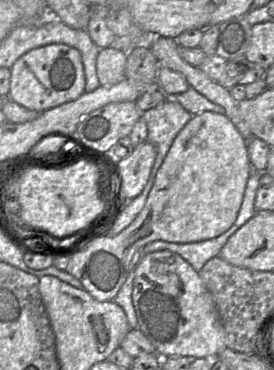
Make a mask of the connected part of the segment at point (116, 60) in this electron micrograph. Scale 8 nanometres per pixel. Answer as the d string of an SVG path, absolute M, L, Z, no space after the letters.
M112 46L101 48L96 61L100 85L111 86L125 79L126 60L127 52Z

